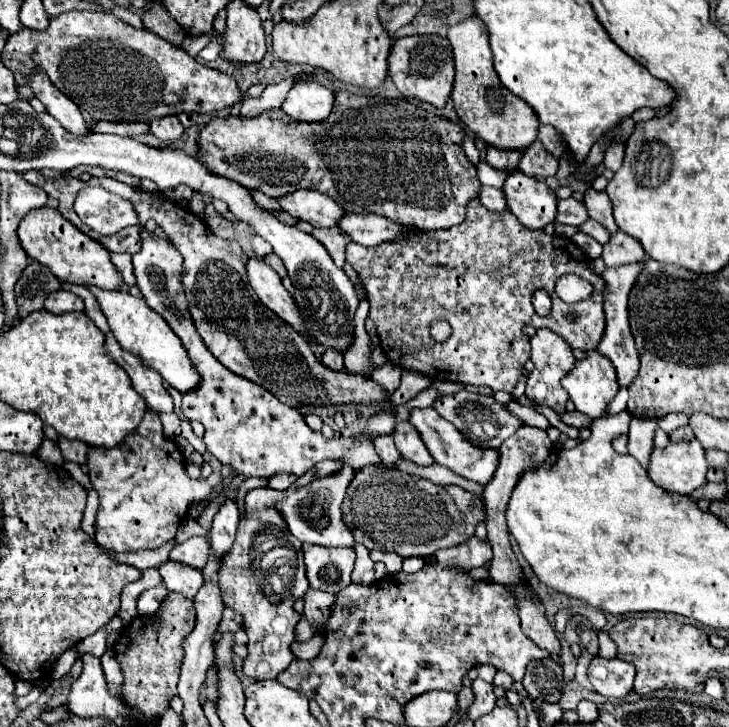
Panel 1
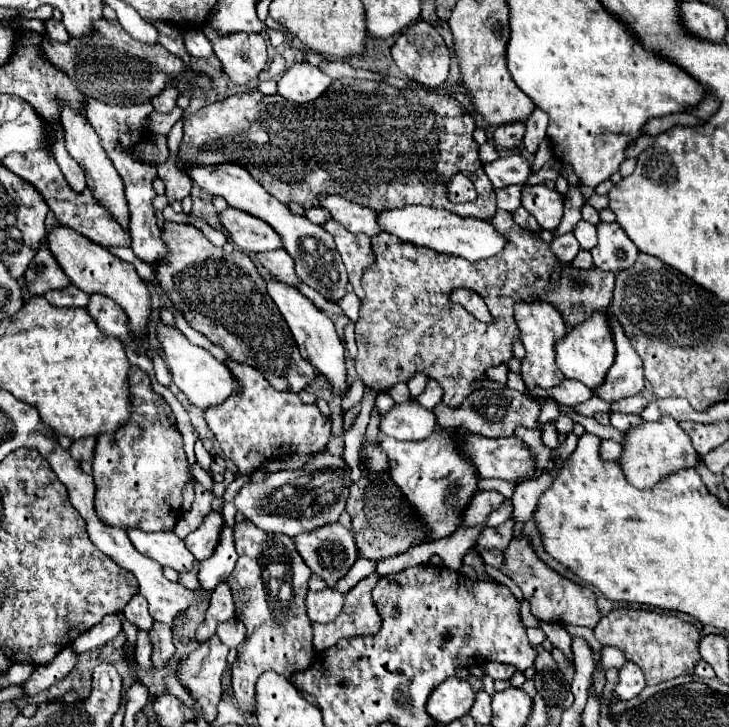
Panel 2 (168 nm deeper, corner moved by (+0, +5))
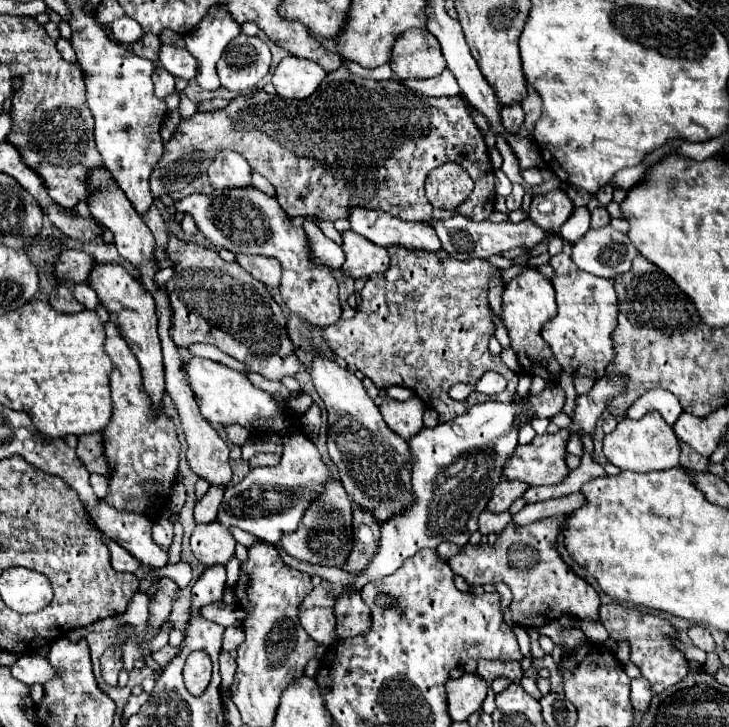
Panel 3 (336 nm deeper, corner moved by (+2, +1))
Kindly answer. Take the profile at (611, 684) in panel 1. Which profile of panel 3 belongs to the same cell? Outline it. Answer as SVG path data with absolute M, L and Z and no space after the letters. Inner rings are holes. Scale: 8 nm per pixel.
M636 677L632 679L632 707L636 711L646 711L648 709L648 703L652 699L652 691L650 691L650 683L646 683L644 677Z

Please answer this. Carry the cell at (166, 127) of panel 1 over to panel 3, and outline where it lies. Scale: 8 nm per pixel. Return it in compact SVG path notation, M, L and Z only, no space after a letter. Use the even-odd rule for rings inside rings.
M164 67L156 69L152 77L154 77L154 93L158 95L158 99L164 101L170 93L174 93L174 77Z

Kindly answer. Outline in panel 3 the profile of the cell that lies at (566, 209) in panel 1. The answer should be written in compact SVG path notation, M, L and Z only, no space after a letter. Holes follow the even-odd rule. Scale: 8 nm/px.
M596 207L594 211L592 211L592 229L598 229L598 227L604 227L604 225L608 225L608 221L610 221L610 215L608 215L608 211L606 211L606 207Z

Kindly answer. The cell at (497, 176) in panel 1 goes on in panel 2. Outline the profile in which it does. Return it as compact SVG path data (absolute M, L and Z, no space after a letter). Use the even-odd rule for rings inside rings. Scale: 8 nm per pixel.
M514 153L508 157L500 157L492 163L486 163L484 171L492 179L494 189L504 189L516 183L524 185L530 177L530 163L520 153Z

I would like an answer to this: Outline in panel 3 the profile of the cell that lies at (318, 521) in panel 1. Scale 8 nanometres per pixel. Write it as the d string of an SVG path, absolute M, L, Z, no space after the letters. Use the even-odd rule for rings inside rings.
M300 431L288 433L284 437L282 461L276 467L252 469L244 481L226 487L224 499L218 509L218 521L224 527L240 527L268 543L280 543L282 535L298 529L306 507L310 507L310 503L314 503L314 499L322 495L322 487L332 481L330 469L326 469L324 481L320 461L322 455L310 439L306 439Z

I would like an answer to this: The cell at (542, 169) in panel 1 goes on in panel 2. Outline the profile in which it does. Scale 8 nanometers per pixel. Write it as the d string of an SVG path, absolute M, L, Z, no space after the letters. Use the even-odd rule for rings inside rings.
M534 109L532 115L526 121L526 135L524 135L524 145L526 153L534 155L538 151L538 145L542 139L546 139L546 127L548 127L548 115L544 115L542 109Z

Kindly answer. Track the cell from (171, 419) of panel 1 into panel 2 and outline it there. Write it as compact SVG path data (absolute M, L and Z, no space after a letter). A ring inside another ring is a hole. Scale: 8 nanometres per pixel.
M150 349L150 353L152 353L152 363L154 363L154 373L156 373L158 383L170 385L172 383L172 377L170 377L170 371L168 371L166 361L156 353L156 349Z

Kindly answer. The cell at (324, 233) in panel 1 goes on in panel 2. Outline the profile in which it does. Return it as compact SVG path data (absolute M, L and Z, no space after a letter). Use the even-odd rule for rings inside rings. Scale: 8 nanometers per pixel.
M334 219L328 221L324 225L324 229L328 233L332 233L332 237L336 239L338 251L340 251L342 261L348 271L348 283L354 287L354 293L358 298L363 299L365 292L362 291L362 285L360 285L362 273L376 261L376 255L372 251L372 239L368 235L354 235L350 231L346 231Z

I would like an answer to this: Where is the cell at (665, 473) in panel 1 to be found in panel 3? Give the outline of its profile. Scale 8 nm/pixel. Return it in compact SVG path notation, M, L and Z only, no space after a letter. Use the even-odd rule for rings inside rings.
M650 411L638 421L622 419L616 425L616 429L604 437L604 455L610 463L614 463L622 471L634 471L634 473L666 471L678 467L680 441L674 435L674 429L662 419L662 415Z

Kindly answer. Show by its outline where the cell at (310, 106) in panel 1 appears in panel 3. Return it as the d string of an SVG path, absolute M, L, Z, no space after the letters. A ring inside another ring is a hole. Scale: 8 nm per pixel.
M286 57L276 67L272 83L282 97L306 99L318 89L324 77L326 71L318 63L300 57Z

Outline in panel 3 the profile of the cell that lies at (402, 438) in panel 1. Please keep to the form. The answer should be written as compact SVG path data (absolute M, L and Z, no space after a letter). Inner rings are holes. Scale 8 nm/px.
M386 397L380 405L380 413L386 425L394 429L396 435L400 435L402 439L410 439L424 427L424 421L422 421L424 403L418 397L408 399L404 403Z

